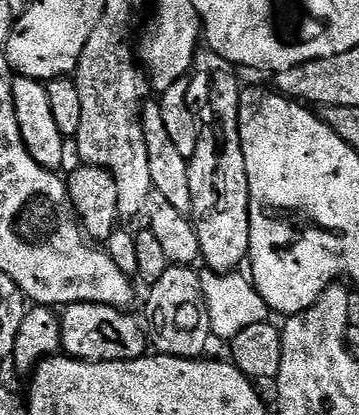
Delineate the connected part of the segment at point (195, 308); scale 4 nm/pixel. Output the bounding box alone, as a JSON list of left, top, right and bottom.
[148,265,212,359]

